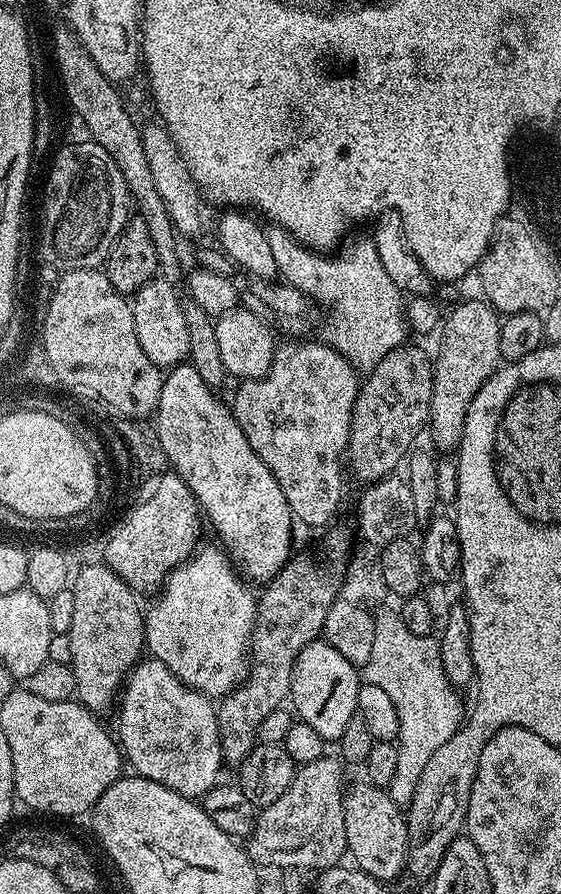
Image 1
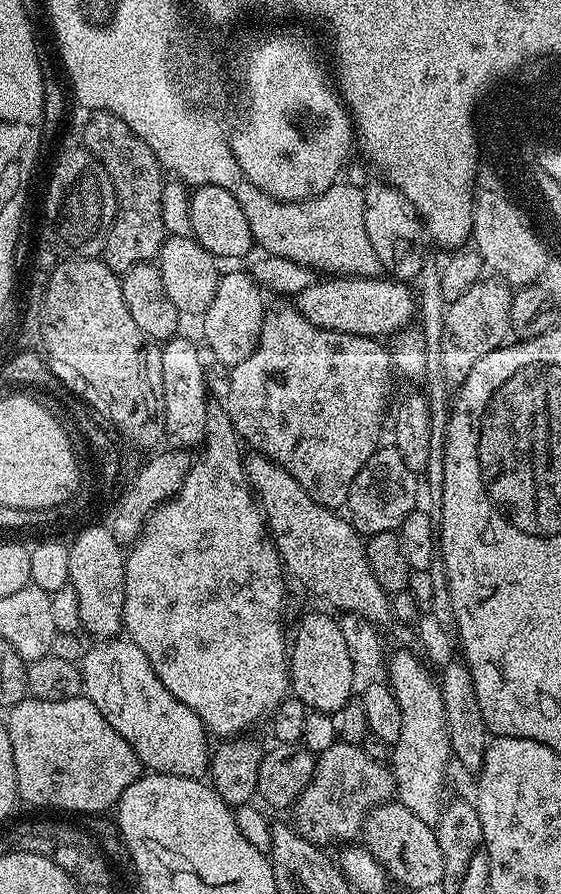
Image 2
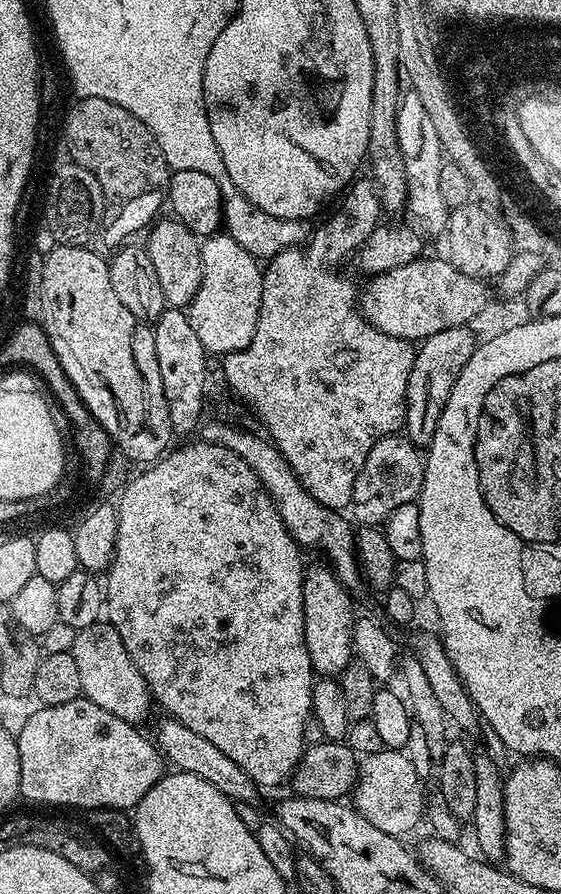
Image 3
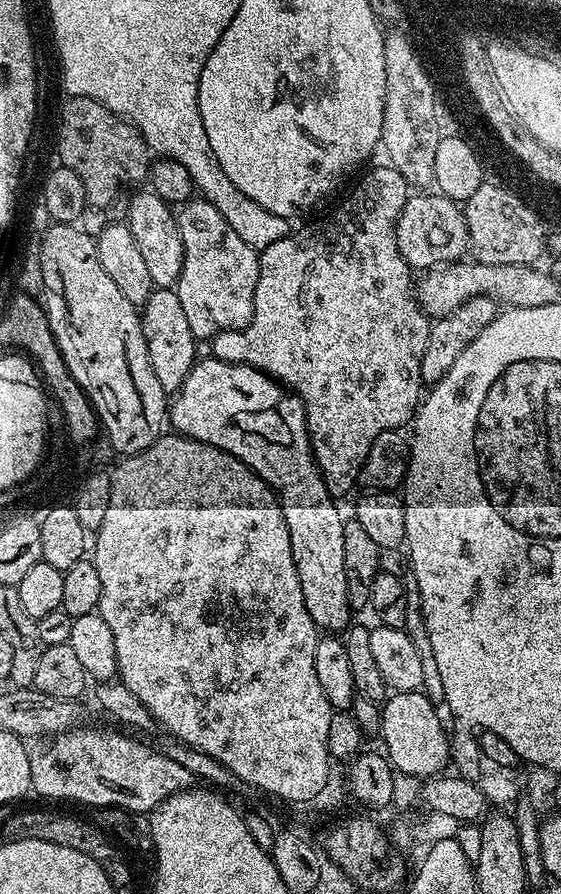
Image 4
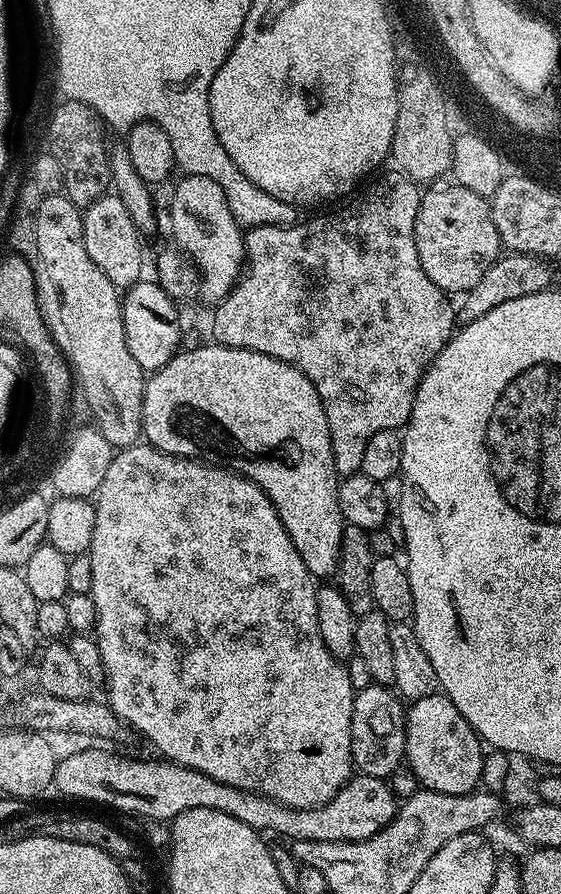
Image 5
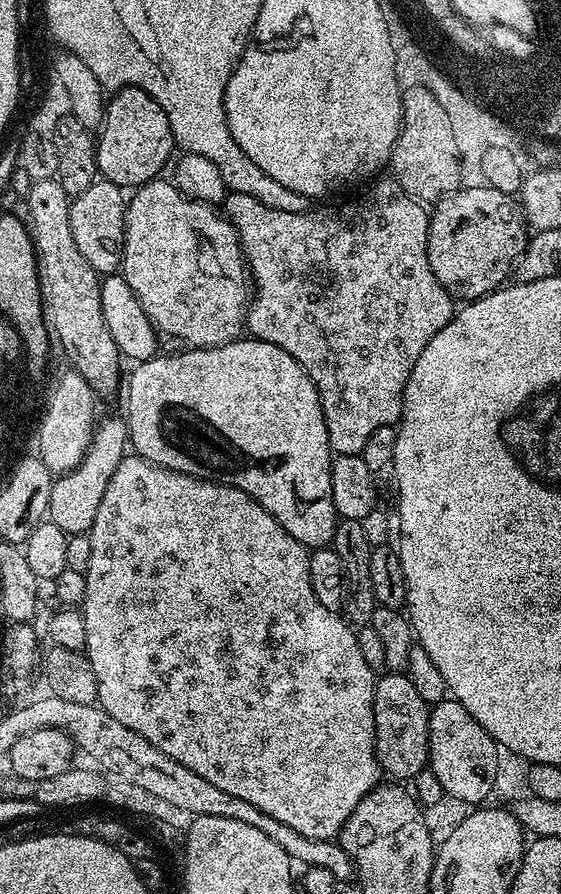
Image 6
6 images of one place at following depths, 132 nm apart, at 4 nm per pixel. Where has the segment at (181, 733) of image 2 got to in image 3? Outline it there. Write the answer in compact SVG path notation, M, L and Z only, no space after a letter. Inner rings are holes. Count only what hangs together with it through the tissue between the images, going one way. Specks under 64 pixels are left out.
M97 622L81 628L74 638L71 653L78 666L83 699L94 702L94 706L102 706L102 710L110 710L110 714L126 722L143 725L148 711L154 708L152 691L146 686L146 678L142 678L142 674L134 666L130 654L126 654L126 646L118 630L114 630L114 626L107 622Z

